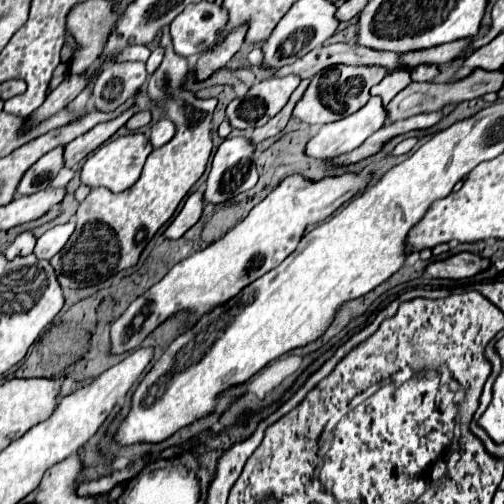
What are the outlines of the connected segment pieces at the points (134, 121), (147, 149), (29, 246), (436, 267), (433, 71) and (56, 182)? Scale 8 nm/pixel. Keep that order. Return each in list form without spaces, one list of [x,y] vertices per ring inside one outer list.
[[[140,110],[140,112],[136,112],[136,114],[126,122],[126,126],[128,126],[130,130],[138,130],[140,126],[146,126],[150,120],[152,120],[152,114],[150,114],[148,110]]]
[[[130,132],[130,134],[124,134],[124,136],[118,136],[114,140],[108,140],[106,144],[102,144],[100,148],[96,148],[84,162],[82,170],[80,170],[80,178],[82,178],[82,184],[90,186],[90,188],[96,188],[96,186],[104,186],[104,188],[110,188],[112,192],[122,192],[126,188],[130,188],[140,172],[142,172],[142,166],[148,158],[148,154],[152,152],[152,144],[146,140],[144,134],[140,132]]]
[[[22,232],[22,234],[18,234],[16,236],[16,240],[6,248],[6,258],[8,260],[12,260],[14,256],[18,256],[18,254],[30,254],[32,250],[34,250],[34,246],[36,246],[36,236],[32,234],[32,232]]]
[[[460,252],[460,254],[454,254],[450,258],[446,258],[446,260],[430,262],[424,268],[424,274],[432,276],[432,278],[462,280],[462,278],[470,278],[470,276],[486,270],[488,264],[490,262],[486,258],[480,258],[480,256],[470,254],[470,252]]]
[[[421,64],[416,68],[411,69],[411,79],[414,82],[428,82],[433,79],[439,70],[435,65]]]
[[[62,168],[56,176],[54,176],[54,180],[52,180],[52,184],[50,184],[50,188],[64,188],[68,182],[70,182],[70,178],[74,176],[74,168]]]

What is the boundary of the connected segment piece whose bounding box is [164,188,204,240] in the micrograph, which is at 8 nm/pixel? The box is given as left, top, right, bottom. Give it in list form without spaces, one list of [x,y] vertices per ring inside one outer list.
[[[198,188],[196,192],[192,192],[186,198],[180,214],[168,224],[168,228],[164,230],[164,238],[170,238],[170,240],[180,238],[188,228],[192,228],[198,222],[200,214],[202,214],[202,208],[204,208],[204,204],[202,204],[202,190]]]

